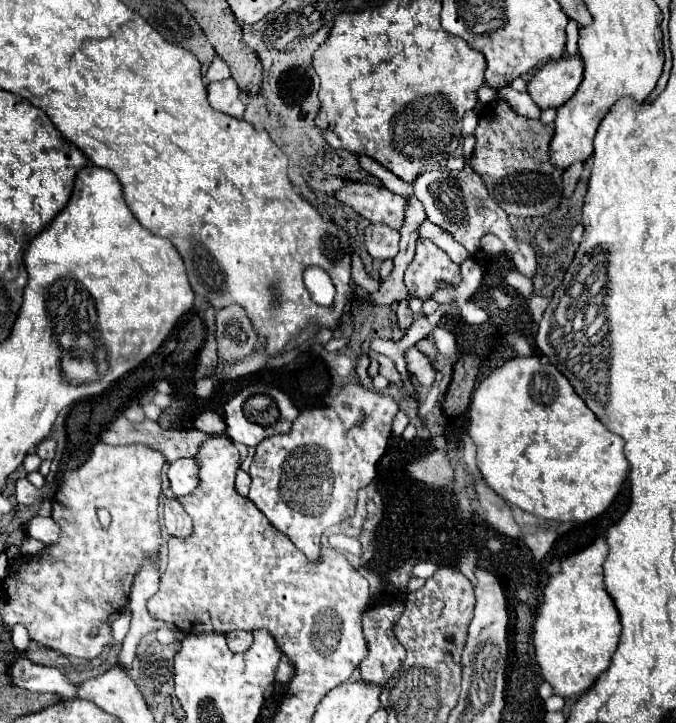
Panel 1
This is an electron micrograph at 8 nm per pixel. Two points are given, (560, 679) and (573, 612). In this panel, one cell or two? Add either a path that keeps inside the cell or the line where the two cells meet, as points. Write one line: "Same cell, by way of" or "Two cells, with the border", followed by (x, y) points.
Same cell, by way of (551, 662)

